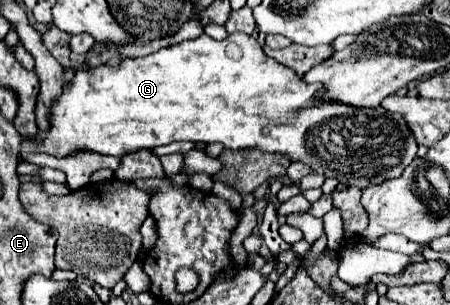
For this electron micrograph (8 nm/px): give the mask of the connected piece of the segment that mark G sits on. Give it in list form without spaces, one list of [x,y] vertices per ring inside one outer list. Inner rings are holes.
[[[233,32],[229,34],[225,40],[213,40],[207,38],[205,34],[201,34],[199,38],[193,40],[185,40],[181,44],[157,50],[149,56],[143,58],[127,58],[121,60],[119,66],[111,68],[111,66],[97,66],[97,70],[79,70],[75,72],[75,78],[71,82],[69,88],[63,90],[63,94],[55,100],[53,108],[51,108],[51,116],[49,116],[49,124],[51,128],[47,132],[37,132],[37,142],[41,142],[39,152],[45,154],[53,154],[53,156],[67,156],[73,154],[75,150],[91,150],[91,152],[99,152],[99,154],[109,154],[109,156],[123,156],[125,152],[137,152],[143,148],[157,148],[163,144],[171,144],[175,140],[191,140],[191,142],[205,142],[205,144],[213,144],[219,142],[229,150],[245,150],[245,148],[257,148],[261,152],[279,152],[281,156],[289,158],[291,162],[303,162],[311,168],[313,174],[321,174],[325,178],[335,178],[341,184],[347,186],[357,186],[357,188],[365,188],[365,186],[373,186],[377,182],[385,182],[391,178],[397,178],[403,174],[405,166],[409,166],[409,162],[413,162],[415,154],[417,154],[417,142],[413,138],[413,132],[409,130],[405,118],[401,118],[401,114],[389,114],[385,108],[355,108],[355,106],[345,106],[341,102],[329,102],[319,98],[319,92],[323,92],[323,86],[313,86],[307,84],[299,74],[293,74],[293,70],[289,70],[289,66],[281,66],[281,62],[273,62],[273,58],[269,58],[261,44],[253,38],[247,36],[245,32]]]

